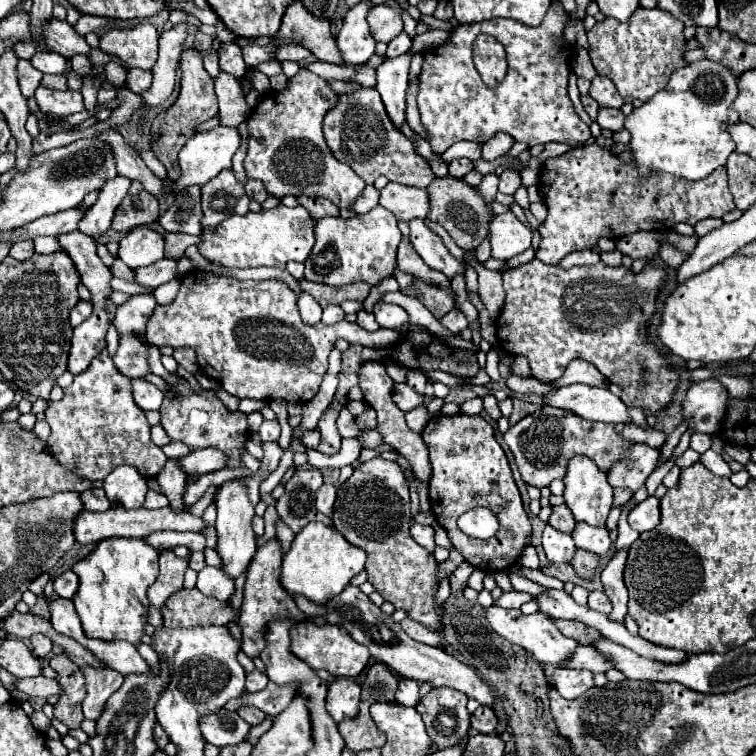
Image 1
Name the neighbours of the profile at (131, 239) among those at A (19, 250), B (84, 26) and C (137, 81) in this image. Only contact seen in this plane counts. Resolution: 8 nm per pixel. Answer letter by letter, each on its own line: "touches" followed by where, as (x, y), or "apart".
A: apart
B: apart
C: apart

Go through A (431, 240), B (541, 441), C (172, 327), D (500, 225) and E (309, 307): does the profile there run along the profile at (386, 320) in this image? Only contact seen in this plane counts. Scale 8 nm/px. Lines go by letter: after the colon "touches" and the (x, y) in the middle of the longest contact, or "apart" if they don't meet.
A: apart
B: apart
C: touches (387, 327)
D: apart
E: apart

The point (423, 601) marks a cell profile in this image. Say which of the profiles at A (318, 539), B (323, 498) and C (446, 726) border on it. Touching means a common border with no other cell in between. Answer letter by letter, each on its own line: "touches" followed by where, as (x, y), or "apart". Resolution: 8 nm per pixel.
A: touches (352, 544)
B: touches (334, 501)
C: apart

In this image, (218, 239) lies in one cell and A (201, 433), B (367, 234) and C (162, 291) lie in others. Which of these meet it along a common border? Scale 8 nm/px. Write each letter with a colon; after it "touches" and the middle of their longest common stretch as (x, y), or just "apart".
A: apart
B: touches (313, 245)
C: apart

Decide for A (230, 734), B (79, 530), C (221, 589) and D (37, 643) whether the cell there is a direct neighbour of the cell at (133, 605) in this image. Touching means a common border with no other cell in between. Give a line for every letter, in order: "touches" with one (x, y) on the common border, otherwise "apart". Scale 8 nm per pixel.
A: apart
B: touches (120, 536)
C: apart
D: apart

